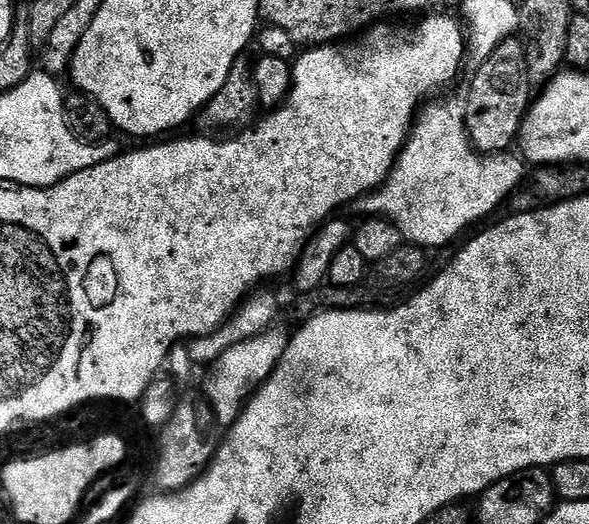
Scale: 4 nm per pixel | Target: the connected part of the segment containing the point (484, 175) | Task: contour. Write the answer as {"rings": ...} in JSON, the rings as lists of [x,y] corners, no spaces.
{"rings":[[[451,98],[448,102],[435,102],[422,107],[416,117],[407,142],[391,170],[391,176],[370,195],[371,206],[376,215],[393,223],[410,245],[432,248],[447,246],[470,222],[479,222],[510,199],[527,176],[526,163],[522,157],[511,152],[482,155],[471,144],[467,134],[467,112],[462,101]]]}

